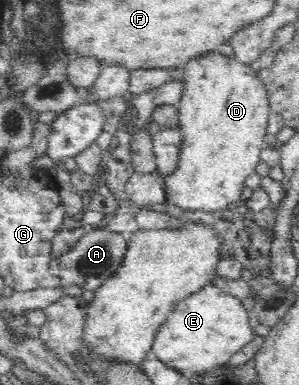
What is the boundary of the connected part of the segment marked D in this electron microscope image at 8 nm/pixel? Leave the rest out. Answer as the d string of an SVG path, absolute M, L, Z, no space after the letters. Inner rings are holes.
M217 50L196 56L184 67L182 97L179 100L179 124L182 131L179 169L165 179L166 205L172 204L191 212L215 213L228 210L228 205L239 201L248 176L256 174L261 161L263 138L267 136L271 101L269 91L259 70L233 56Z

